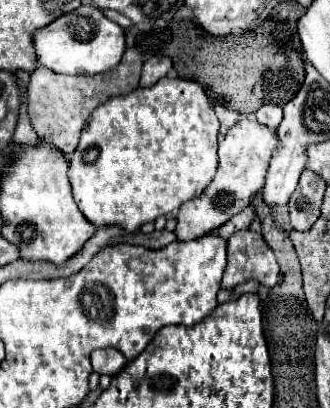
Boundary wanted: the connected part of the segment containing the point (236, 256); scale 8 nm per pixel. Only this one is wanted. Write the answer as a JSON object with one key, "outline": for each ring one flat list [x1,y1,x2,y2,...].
{"outline":[[251,229,237,231,227,243,229,259,223,273,223,289,233,289,249,279,255,279,265,287,273,287,279,281,279,263,261,233]]}

